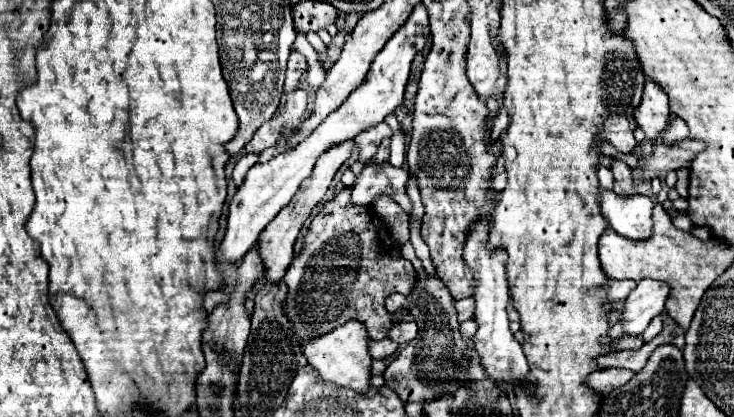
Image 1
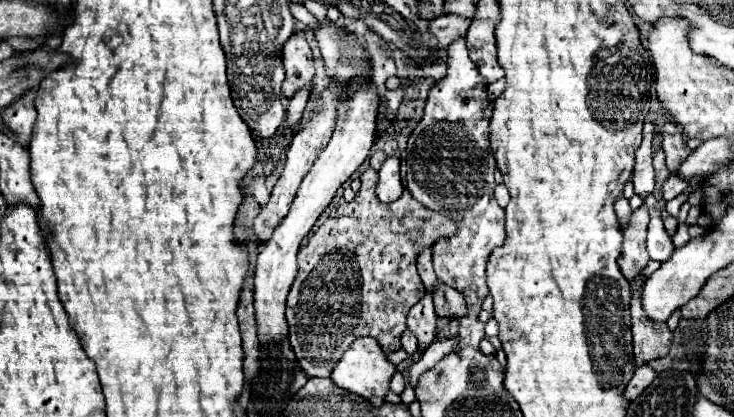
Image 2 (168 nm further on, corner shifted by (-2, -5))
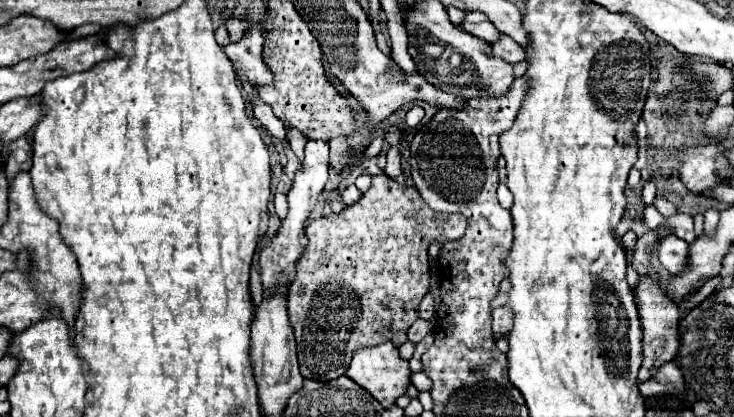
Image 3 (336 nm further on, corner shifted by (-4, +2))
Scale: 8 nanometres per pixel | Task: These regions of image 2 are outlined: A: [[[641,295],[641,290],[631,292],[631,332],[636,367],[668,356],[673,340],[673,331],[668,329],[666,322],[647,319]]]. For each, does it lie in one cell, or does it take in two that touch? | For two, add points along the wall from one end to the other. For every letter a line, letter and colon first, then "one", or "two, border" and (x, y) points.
A: one

